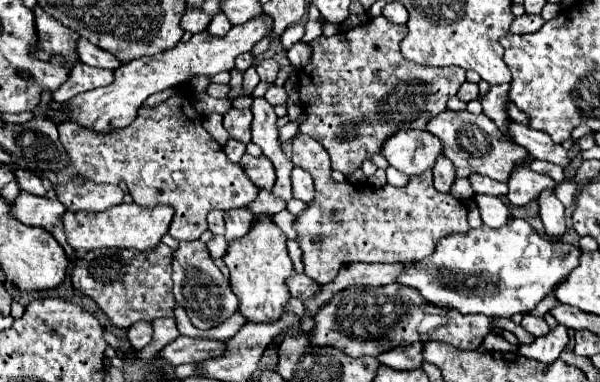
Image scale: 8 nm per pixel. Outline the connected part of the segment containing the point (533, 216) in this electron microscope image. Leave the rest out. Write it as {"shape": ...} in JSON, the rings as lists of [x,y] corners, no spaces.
{"shape":[[[531,200],[523,210],[509,210],[511,216],[517,216],[517,218],[523,218],[525,222],[529,222],[535,232],[541,236],[541,238],[547,238],[547,234],[543,234],[543,222],[539,218],[539,206],[537,206],[537,200]]]}

